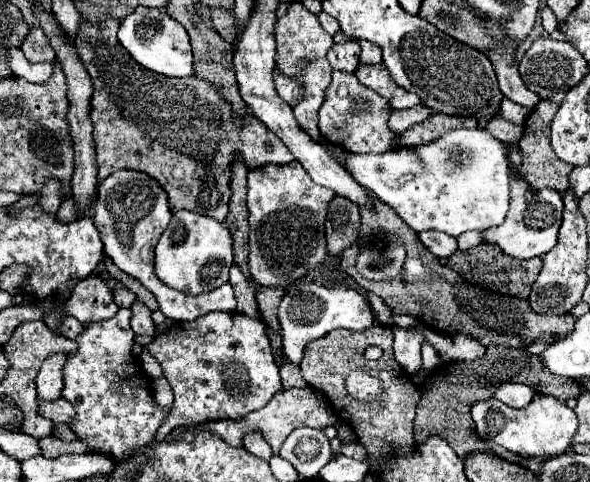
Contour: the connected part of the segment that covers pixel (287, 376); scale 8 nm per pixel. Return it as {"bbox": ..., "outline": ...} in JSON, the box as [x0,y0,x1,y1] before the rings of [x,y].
{"bbox":[281,356,307,388],"outline":[[[283,356],[283,364],[281,364],[281,380],[283,380],[283,388],[305,388],[307,382],[301,376],[299,366],[289,364],[287,356]]]}

